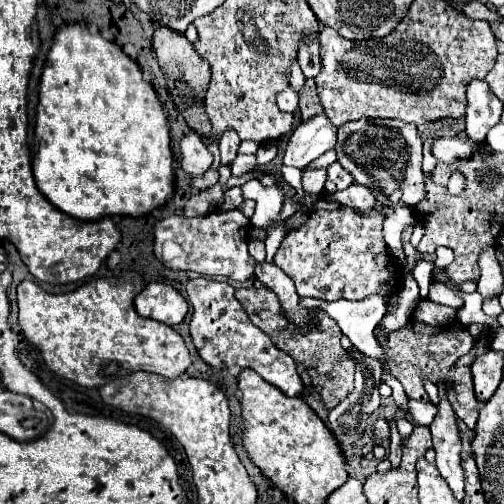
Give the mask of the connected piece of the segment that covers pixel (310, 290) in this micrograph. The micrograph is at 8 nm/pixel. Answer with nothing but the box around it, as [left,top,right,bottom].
[275,184,401,308]

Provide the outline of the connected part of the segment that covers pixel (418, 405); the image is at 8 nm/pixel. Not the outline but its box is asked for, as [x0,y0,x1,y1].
[411,400,437,426]

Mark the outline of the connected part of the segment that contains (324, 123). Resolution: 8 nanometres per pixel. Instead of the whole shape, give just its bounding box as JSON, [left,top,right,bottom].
[283,114,338,168]

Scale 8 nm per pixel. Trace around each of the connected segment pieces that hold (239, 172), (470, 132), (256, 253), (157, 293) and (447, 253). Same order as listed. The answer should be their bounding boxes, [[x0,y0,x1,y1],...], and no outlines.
[[231,154,257,176],[465,80,503,144],[248,240,265,262],[135,282,189,326],[435,248,453,268]]

